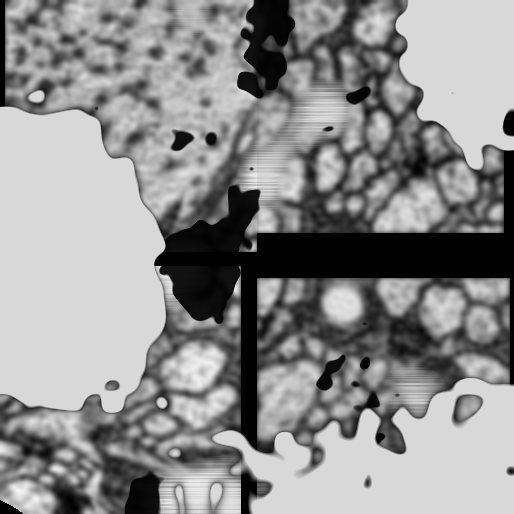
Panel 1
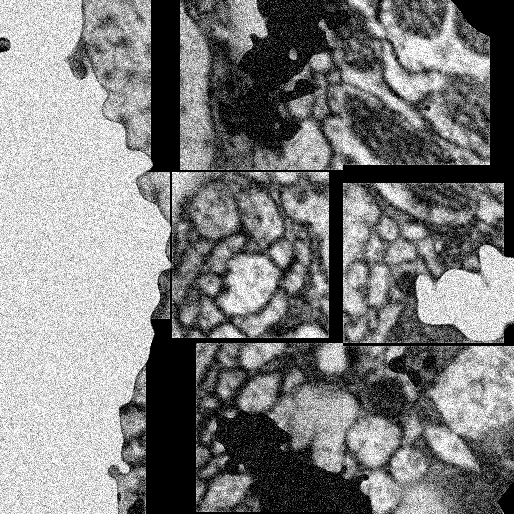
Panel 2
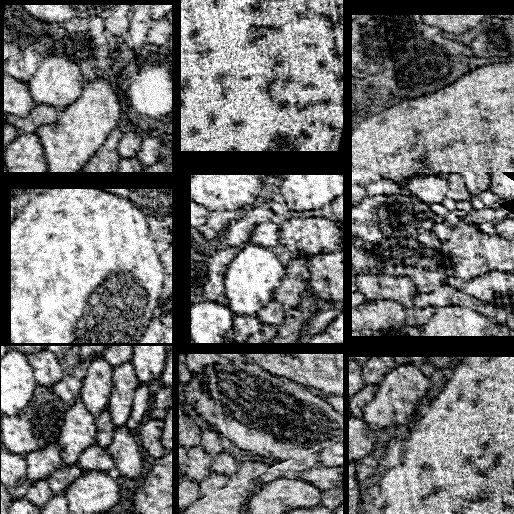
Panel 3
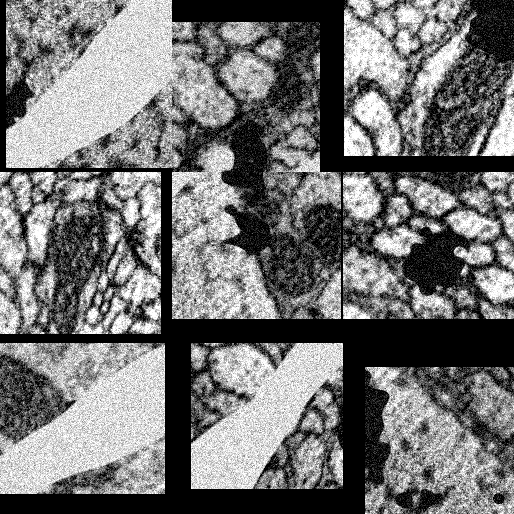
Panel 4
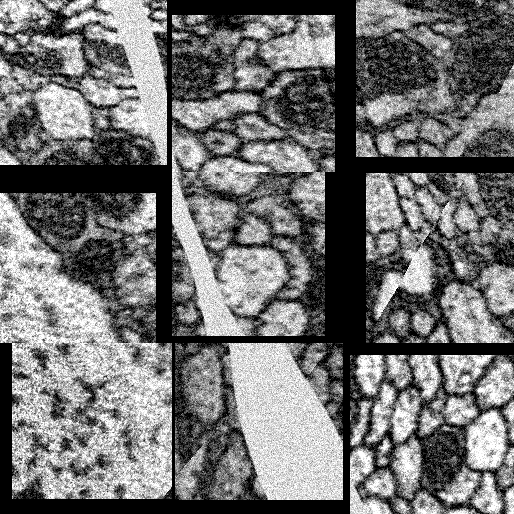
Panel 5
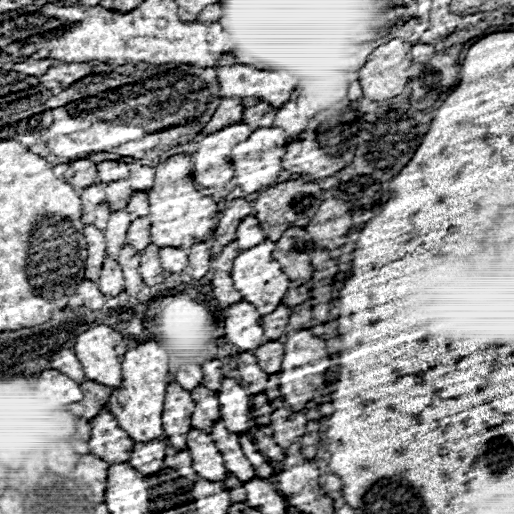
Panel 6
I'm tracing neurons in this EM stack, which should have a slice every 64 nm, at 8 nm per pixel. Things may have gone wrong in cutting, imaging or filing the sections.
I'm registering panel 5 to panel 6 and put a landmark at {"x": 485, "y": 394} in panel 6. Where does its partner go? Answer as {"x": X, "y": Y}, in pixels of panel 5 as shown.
{"x": 30, "y": 444}

